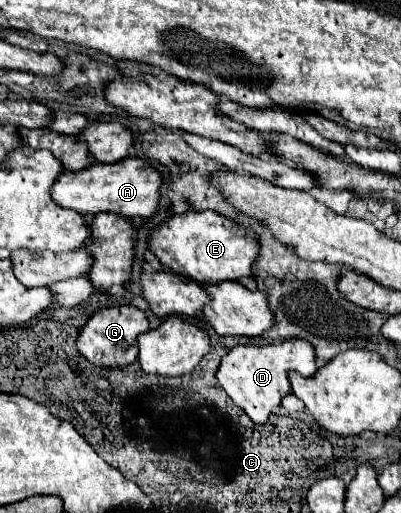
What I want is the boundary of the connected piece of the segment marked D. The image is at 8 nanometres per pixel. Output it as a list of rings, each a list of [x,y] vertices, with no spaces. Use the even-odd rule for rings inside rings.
[[[291,339],[285,343],[267,343],[267,345],[237,345],[233,347],[219,365],[217,379],[223,391],[239,405],[255,423],[267,423],[275,407],[281,405],[281,399],[291,393],[289,371],[295,369],[301,375],[315,375],[315,349],[309,341]]]

